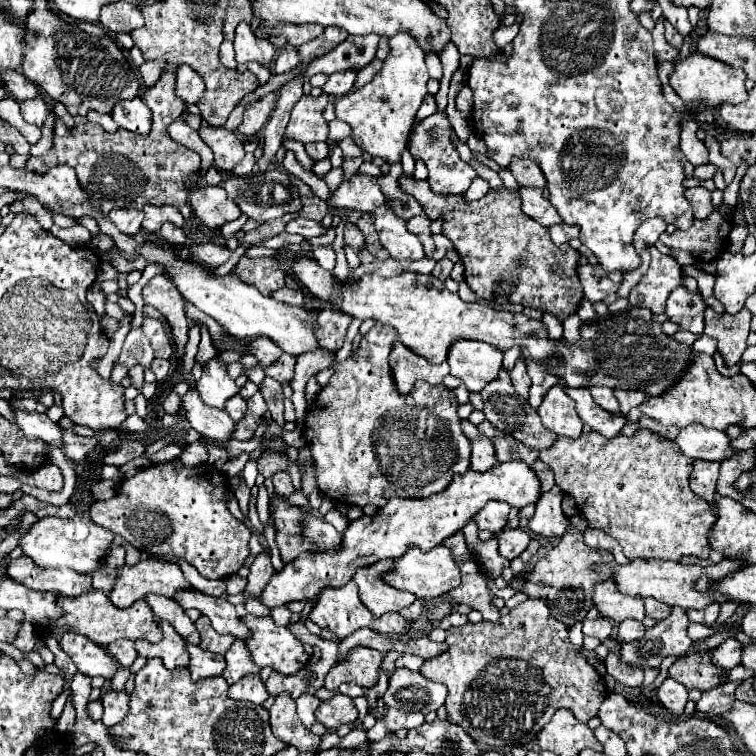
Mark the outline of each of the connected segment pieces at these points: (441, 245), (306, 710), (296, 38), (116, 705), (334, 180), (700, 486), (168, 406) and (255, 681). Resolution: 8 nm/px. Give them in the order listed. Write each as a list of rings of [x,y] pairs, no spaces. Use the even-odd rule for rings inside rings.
[[[434,234],[432,237],[437,237],[437,250],[432,256],[435,261],[444,258],[448,251],[454,250],[453,243],[444,235]]]
[[[302,695],[300,699],[296,699],[296,707],[298,707],[298,717],[300,721],[314,733],[314,735],[324,735],[326,733],[326,727],[322,723],[316,721],[314,717],[314,711],[318,709],[320,701],[314,697],[314,695]]]
[[[286,25],[284,35],[288,37],[288,43],[294,47],[300,47],[302,43],[308,43],[324,33],[322,27],[318,25]]]
[[[108,689],[106,693],[102,693],[102,705],[104,705],[102,723],[106,727],[112,727],[118,721],[122,721],[122,717],[126,717],[128,697],[130,695],[126,691],[112,691],[112,689]]]
[[[332,169],[330,173],[324,175],[324,181],[326,181],[326,185],[330,189],[330,195],[332,195],[338,189],[338,185],[342,183],[342,169]]]
[[[694,461],[690,471],[690,487],[698,497],[704,497],[712,503],[714,509],[714,495],[716,495],[716,479],[718,479],[718,463],[716,461]]]
[[[174,392],[169,393],[166,401],[164,401],[164,411],[170,415],[178,415],[182,411],[180,395]]]
[[[246,675],[228,689],[228,697],[236,701],[250,701],[262,705],[268,699],[268,693],[258,675]]]

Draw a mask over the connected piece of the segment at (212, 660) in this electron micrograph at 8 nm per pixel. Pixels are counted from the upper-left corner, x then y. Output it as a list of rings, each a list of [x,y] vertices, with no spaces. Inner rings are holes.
[[[188,645],[188,653],[190,653],[190,667],[188,669],[190,669],[192,681],[222,675],[222,671],[226,667],[226,661],[224,661],[222,655],[204,651],[198,645]]]

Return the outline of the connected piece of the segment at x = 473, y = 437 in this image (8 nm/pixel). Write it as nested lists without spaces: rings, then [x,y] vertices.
[[[462,421],[462,429],[464,429],[466,437],[468,437],[470,443],[472,443],[472,465],[470,465],[470,467],[472,467],[474,471],[480,471],[480,473],[492,469],[492,467],[498,463],[492,441],[490,441],[486,435],[482,435],[482,433],[476,429],[476,425],[472,425],[470,421]]]

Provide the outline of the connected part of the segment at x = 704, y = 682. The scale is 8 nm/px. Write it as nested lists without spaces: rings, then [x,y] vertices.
[[[708,651],[684,655],[680,657],[670,669],[668,675],[674,677],[678,683],[686,685],[686,689],[700,689],[710,691],[722,685],[728,679],[728,671],[720,669],[712,663],[712,655]]]

